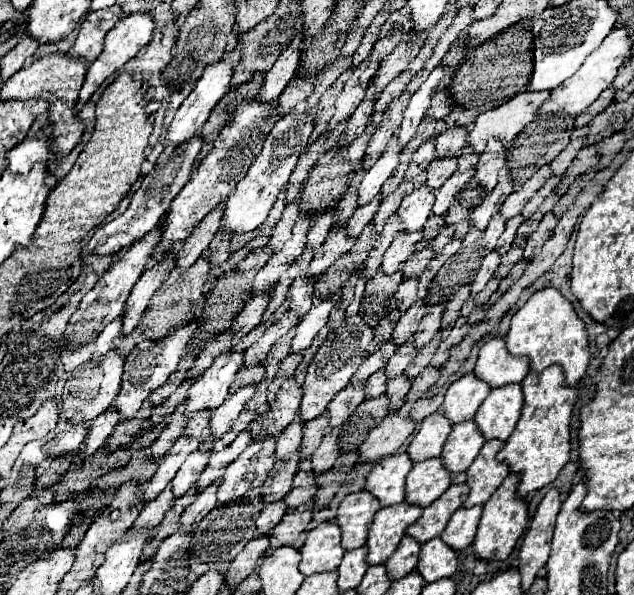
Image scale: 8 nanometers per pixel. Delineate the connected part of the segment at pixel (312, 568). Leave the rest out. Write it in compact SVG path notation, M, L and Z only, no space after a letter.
M322 522L310 530L300 554L300 572L304 576L336 570L344 556L344 550L340 548L340 528L336 522Z

